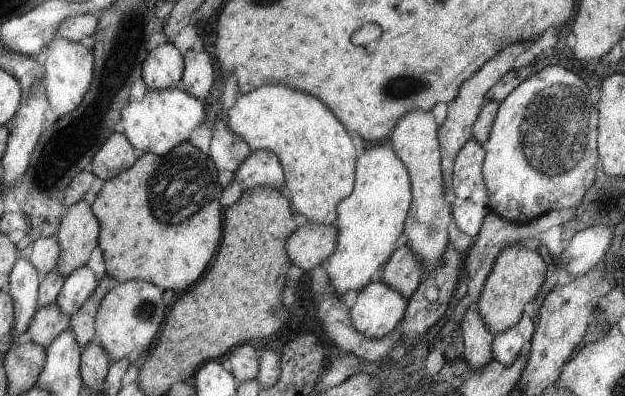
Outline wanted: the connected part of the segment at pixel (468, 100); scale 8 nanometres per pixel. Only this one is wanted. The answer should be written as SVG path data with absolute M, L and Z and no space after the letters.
M517 44L517 46L509 46L509 50L501 50L501 54L497 53L479 72L465 80L459 87L458 97L455 101L451 102L448 108L447 118L440 128L441 154L444 155L445 190L450 187L454 162L458 152L467 142L475 138L474 129L476 120L480 116L480 110L488 104L488 94L491 92L492 86L495 86L505 76L505 73L513 70L513 64L515 64L517 56L521 56L523 52L527 52L529 46L531 44Z

